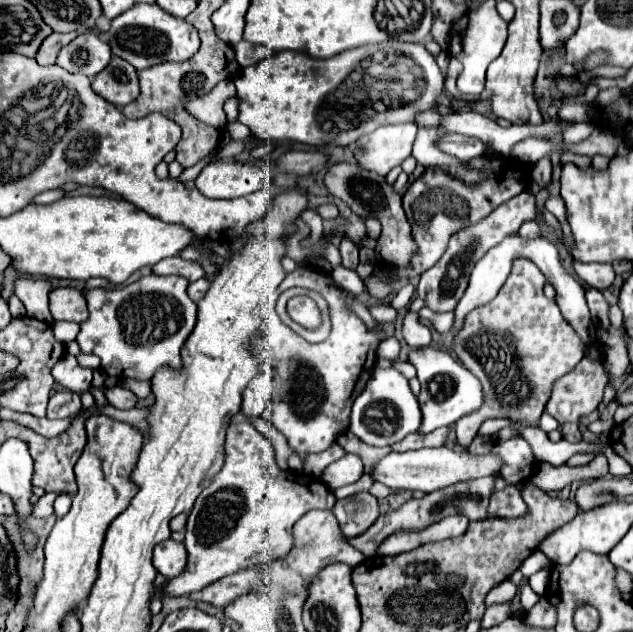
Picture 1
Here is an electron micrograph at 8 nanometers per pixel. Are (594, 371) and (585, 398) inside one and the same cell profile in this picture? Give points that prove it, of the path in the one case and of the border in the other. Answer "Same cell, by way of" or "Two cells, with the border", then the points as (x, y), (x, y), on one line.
Same cell, by way of (591, 385)

